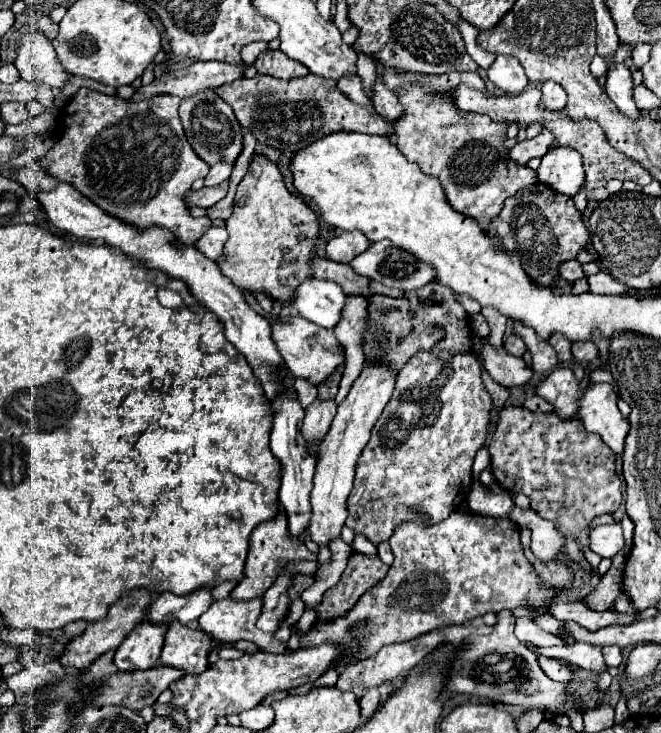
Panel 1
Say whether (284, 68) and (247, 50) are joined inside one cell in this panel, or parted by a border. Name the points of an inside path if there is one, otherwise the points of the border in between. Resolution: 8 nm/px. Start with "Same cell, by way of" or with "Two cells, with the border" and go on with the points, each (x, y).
Two cells, with the border (254, 65), (257, 56), (259, 56), (261, 52), (264, 52), (268, 49)

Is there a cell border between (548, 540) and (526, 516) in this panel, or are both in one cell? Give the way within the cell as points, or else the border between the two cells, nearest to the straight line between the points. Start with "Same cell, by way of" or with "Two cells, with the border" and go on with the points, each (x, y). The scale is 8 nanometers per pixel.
Same cell, by way of (542, 525)

